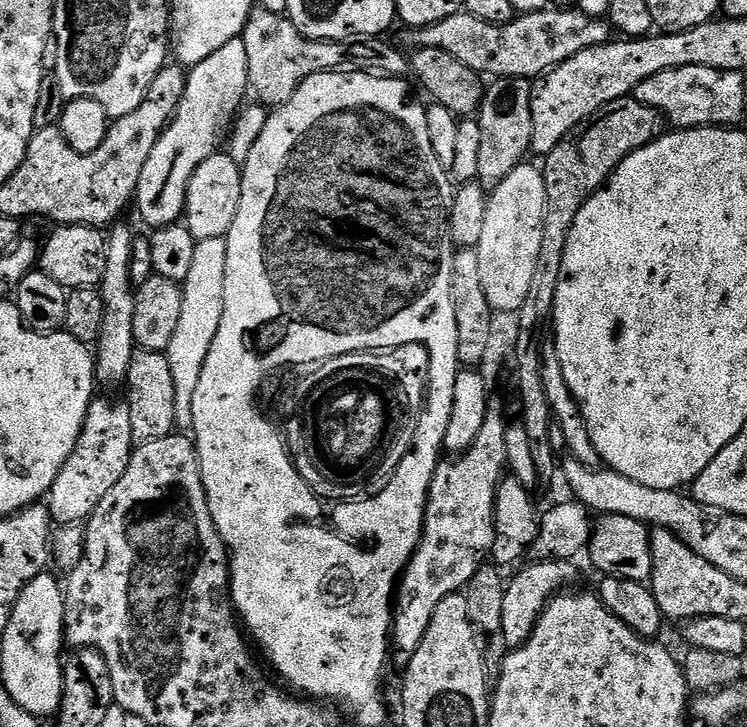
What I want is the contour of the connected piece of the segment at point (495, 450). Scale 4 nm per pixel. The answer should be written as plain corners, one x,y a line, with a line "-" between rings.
496,406
489,407
488,421
482,426
478,438
464,452
455,458
441,459
440,465
434,470
434,478
428,491
428,505
424,511
424,533
420,536
420,544
408,569
400,577
398,591
394,597
394,619
392,622
391,639
394,648
404,658
414,654
418,646
422,646
422,637
426,634
426,626
430,626
430,618
434,618
434,610
438,610
442,598
450,598
463,593
468,587
470,578
491,557
494,538
496,537
496,491
508,467
506,454
506,430
509,421
504,420

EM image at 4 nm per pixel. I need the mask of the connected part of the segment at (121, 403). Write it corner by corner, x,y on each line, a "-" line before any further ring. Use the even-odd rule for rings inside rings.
93,399
72,457
64,465
60,477
46,497
46,507
53,521
60,526
87,521
102,498
106,498
106,494
110,494
110,490
118,486
122,474
126,474
126,466
130,466
133,451
134,441
127,403
123,399

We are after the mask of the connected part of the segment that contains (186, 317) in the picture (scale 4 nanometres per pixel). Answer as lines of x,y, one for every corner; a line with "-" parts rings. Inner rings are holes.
222,236
197,243
186,281
186,295
182,298
182,318
178,318
178,330
174,330
174,338
170,338
166,353
170,374
174,378
174,422
184,434
191,433
194,426
194,390
202,378
206,354
210,354
210,346
214,346
214,338
222,322
227,249
228,241

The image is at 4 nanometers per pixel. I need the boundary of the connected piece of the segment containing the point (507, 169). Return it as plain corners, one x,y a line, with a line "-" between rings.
493,79
485,87
484,100
480,103
478,121
481,126
481,149
478,150
477,181
486,190
493,190
507,178
517,166
523,163
532,145
534,118
532,117
531,79

